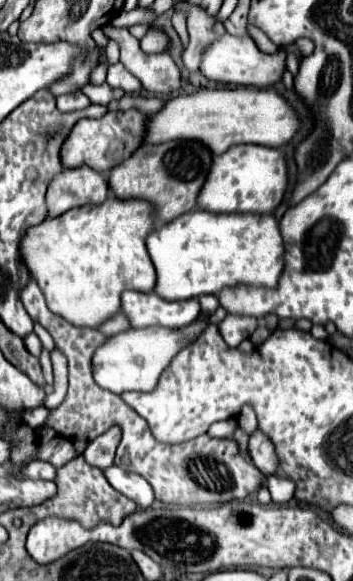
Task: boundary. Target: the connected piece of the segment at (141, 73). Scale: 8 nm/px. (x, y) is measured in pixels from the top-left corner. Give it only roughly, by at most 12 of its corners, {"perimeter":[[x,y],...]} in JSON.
{"perimeter":[[103,27],[120,45],[120,63],[146,91],[180,89],[180,67],[168,53],[144,55],[128,29]]}

